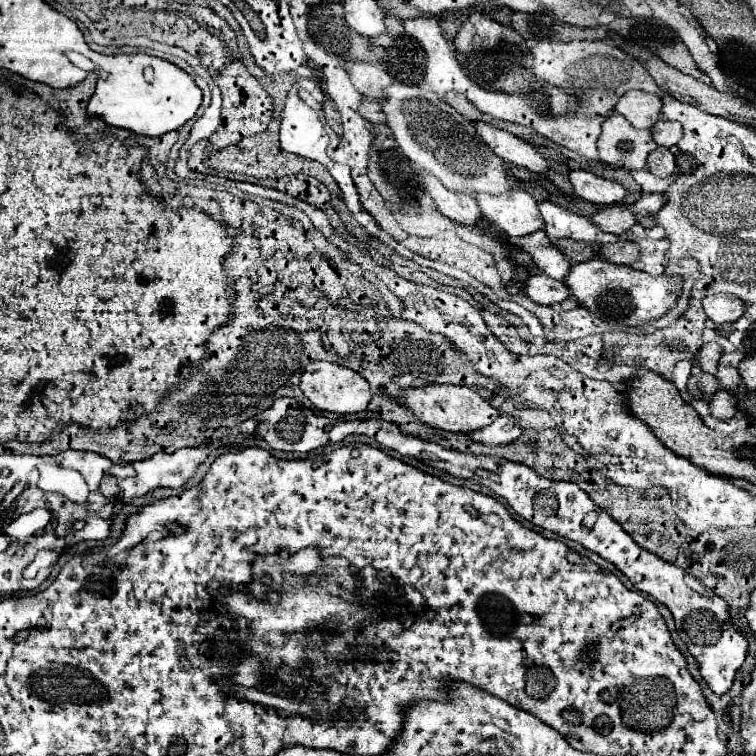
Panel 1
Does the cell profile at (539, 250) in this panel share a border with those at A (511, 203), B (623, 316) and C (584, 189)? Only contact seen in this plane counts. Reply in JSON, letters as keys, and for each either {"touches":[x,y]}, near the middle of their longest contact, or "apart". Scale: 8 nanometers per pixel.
{"A":{"touches":[532,232]},"B":{"touches":[568,272]},"C":"apart"}

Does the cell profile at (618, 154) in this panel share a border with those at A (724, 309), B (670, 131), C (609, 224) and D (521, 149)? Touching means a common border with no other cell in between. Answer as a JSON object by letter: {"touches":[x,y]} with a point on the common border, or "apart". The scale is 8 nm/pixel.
{"A":"apart","B":{"touches":[652,138]},"C":"apart","D":"apart"}

